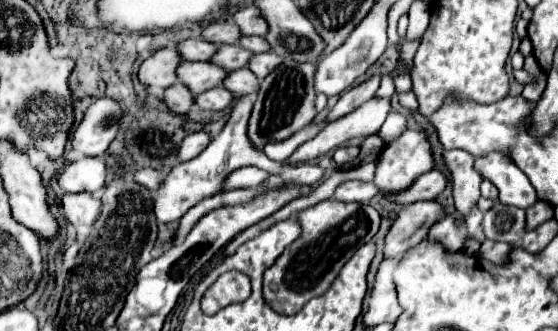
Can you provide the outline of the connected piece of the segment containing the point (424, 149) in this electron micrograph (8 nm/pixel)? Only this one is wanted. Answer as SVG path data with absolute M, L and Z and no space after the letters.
M404 131L396 141L392 141L380 155L378 159L378 167L376 167L376 177L374 183L382 193L396 193L396 191L404 191L404 187L412 187L412 183L424 175L424 171L432 171L434 169L434 155L432 155L432 145L428 141L426 131Z

